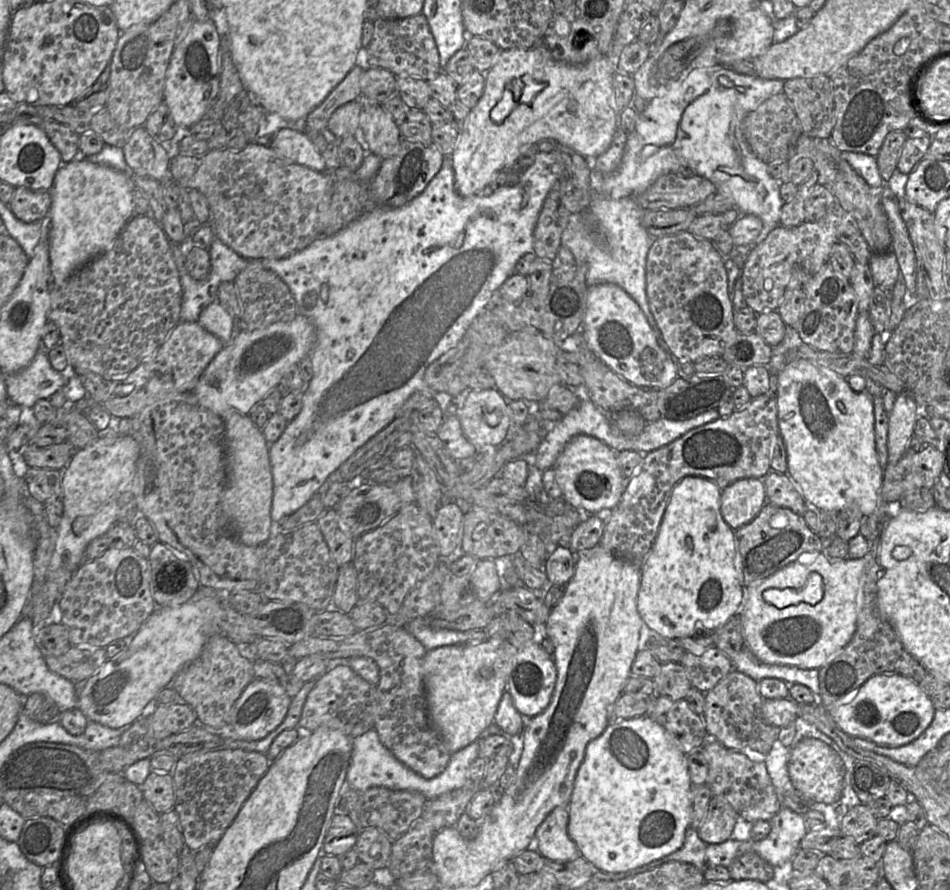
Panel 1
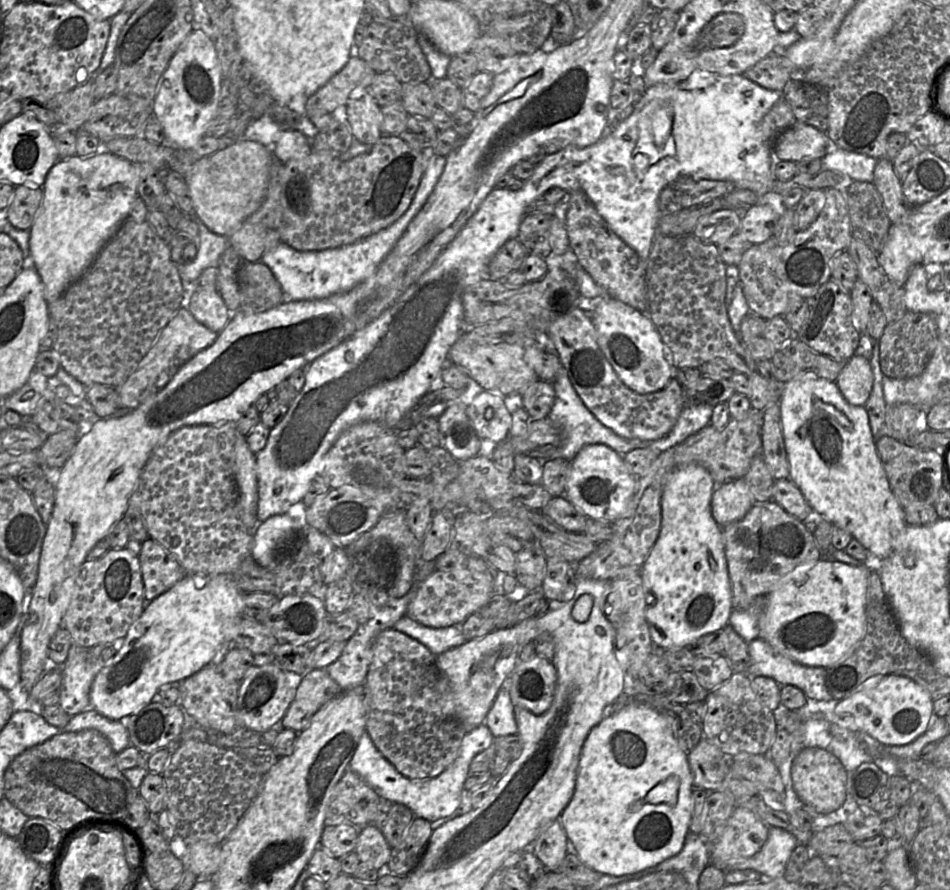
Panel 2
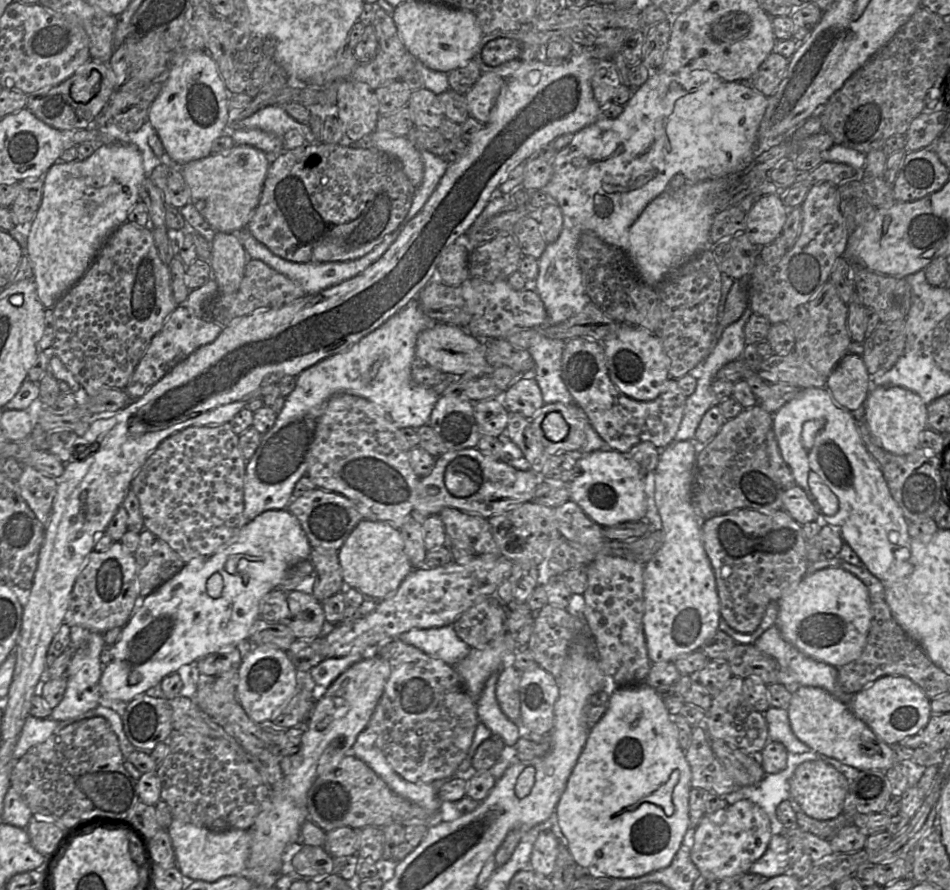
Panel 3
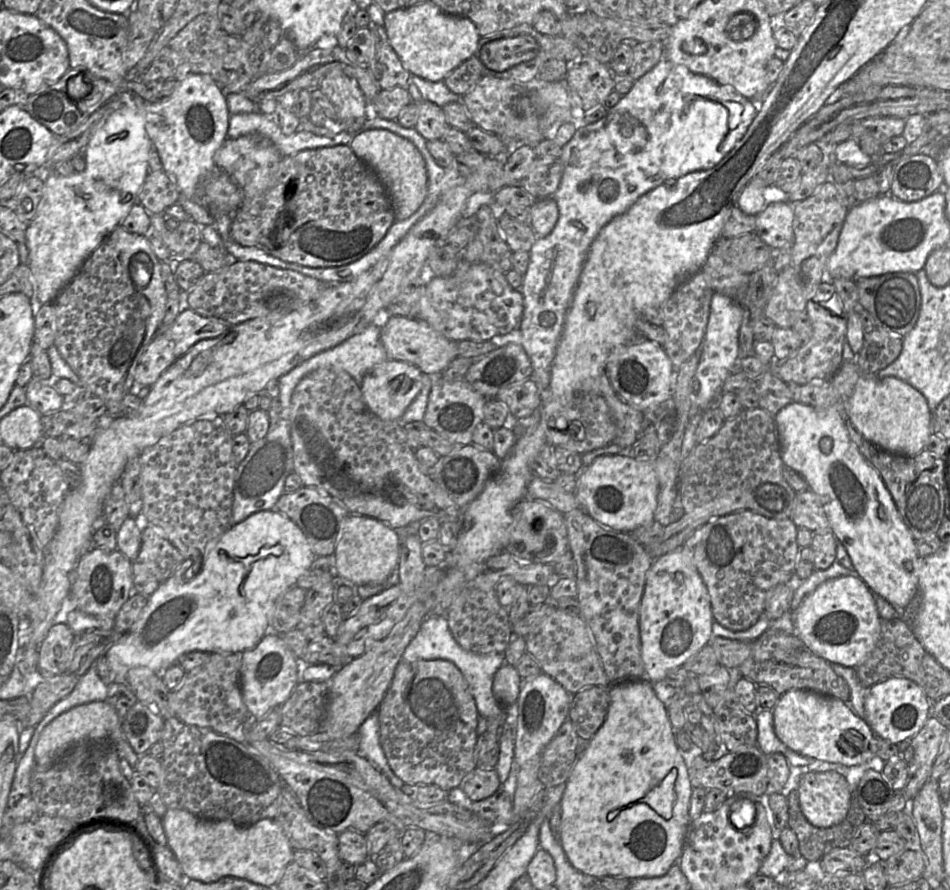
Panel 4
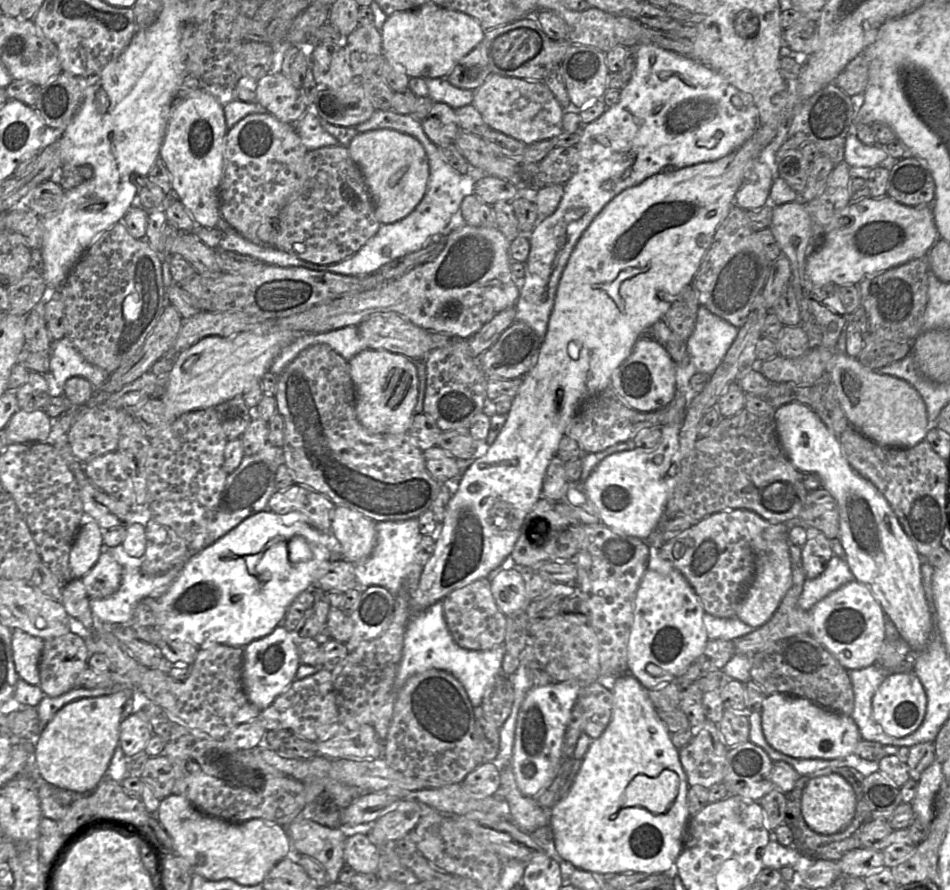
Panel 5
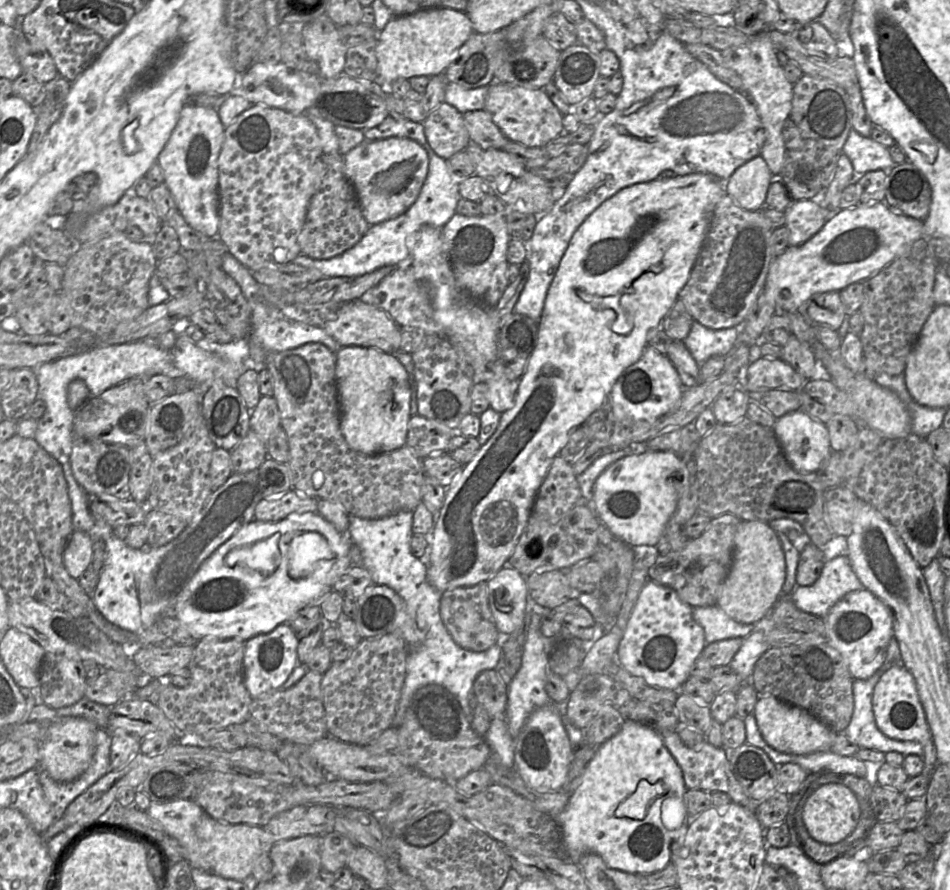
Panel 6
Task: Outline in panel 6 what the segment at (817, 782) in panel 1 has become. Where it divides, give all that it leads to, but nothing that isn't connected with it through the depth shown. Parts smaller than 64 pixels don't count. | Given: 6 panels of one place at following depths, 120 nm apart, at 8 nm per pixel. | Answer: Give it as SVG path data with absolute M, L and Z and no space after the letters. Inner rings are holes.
M828 783L816 789L805 801L803 824L809 835L823 844L836 844L848 837L859 820L859 805L855 794L845 785Z

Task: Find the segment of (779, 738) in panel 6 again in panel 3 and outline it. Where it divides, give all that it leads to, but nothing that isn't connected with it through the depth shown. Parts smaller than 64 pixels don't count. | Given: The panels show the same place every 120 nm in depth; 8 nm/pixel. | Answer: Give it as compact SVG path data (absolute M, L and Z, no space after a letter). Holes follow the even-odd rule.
M799 686L792 689L787 706L791 729L796 737L810 749L858 770L886 771L896 763L897 756L890 746L880 739L847 705L820 687Z

